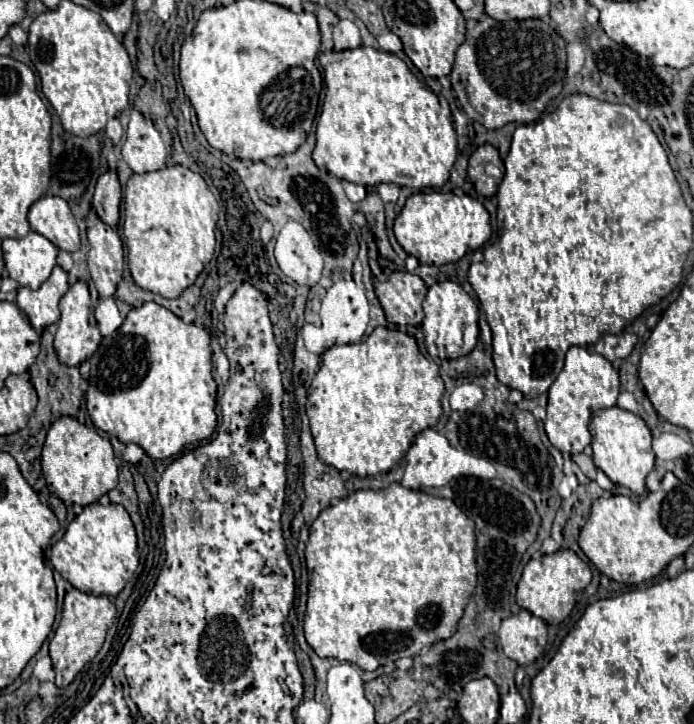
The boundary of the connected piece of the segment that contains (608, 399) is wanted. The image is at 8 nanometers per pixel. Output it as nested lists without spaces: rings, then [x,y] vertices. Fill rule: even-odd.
[[[570,347],[566,353],[564,369],[548,391],[544,429],[550,443],[558,451],[568,455],[582,453],[584,447],[588,447],[592,441],[592,437],[588,435],[588,417],[598,409],[614,407],[618,393],[620,393],[618,371],[612,367],[608,359],[604,359],[598,353],[590,353],[584,347]]]

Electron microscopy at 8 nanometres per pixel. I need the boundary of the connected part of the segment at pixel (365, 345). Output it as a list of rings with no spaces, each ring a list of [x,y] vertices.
[[[376,327],[372,335],[360,343],[330,347],[322,355],[322,365],[310,385],[306,401],[306,413],[310,417],[320,461],[358,477],[374,477],[390,471],[390,467],[406,455],[414,437],[438,423],[442,415],[442,395],[444,381],[438,365],[432,359],[426,359],[418,349],[416,339],[406,333]]]

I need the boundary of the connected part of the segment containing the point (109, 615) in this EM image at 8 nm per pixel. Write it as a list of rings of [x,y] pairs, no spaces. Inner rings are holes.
[[[70,589],[66,593],[64,607],[62,607],[62,619],[50,641],[50,657],[54,663],[58,687],[70,685],[74,681],[74,677],[82,671],[82,667],[96,657],[96,653],[100,651],[100,647],[104,643],[108,627],[114,621],[114,615],[116,615],[116,607],[104,595],[96,597],[96,595],[82,593],[78,589]]]

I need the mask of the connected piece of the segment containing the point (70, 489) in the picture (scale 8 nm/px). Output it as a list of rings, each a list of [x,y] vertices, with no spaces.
[[[60,417],[50,427],[42,447],[42,475],[52,495],[64,503],[82,507],[96,503],[118,483],[118,467],[114,463],[110,441],[94,429],[78,423],[74,417]]]

